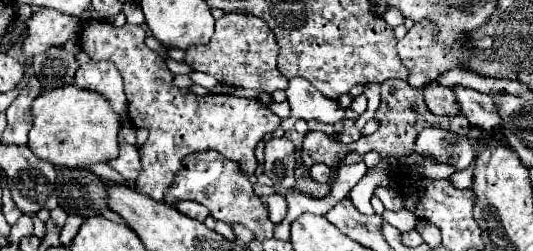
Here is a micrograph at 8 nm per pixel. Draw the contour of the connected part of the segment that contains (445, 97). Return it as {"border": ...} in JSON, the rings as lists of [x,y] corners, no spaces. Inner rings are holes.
{"border":[[[430,82],[426,86],[420,88],[424,94],[424,100],[428,104],[428,108],[434,114],[460,114],[458,110],[458,102],[454,98],[454,92],[438,82]]]}

